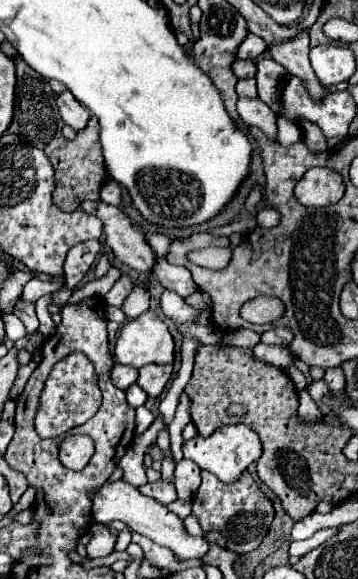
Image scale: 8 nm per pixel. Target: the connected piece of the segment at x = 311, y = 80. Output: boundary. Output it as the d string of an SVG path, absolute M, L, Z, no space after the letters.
M307 31L299 33L291 41L269 47L269 53L279 65L283 65L287 69L289 75L293 75L305 83L305 89L309 89L309 95L315 101L321 101L323 97L329 95L327 87L323 87L321 81L317 81L317 75L313 73L313 69L309 65L309 35L307 35Z

